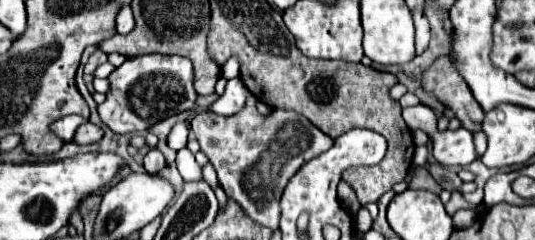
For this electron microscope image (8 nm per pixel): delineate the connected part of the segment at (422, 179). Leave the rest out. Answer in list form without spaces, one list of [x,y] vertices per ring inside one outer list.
[[[412,165],[410,189],[426,189],[426,191],[432,191],[436,195],[442,191],[442,187],[432,179],[432,175],[426,171],[426,167],[418,167],[418,165]]]

